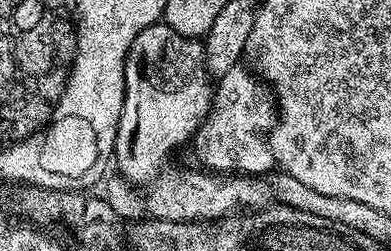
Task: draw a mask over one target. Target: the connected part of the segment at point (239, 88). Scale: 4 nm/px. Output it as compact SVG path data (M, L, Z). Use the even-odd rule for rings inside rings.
M244 64L231 67L227 75L216 78L213 105L195 134L200 164L217 175L272 174L275 162L269 135L274 124L275 98L272 92Z

